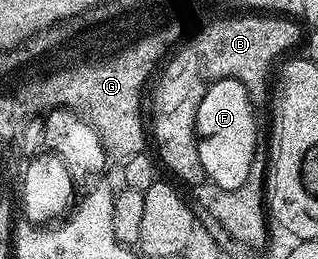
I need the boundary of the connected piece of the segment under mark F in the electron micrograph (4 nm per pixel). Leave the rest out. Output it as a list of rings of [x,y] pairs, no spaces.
[[[223,79],[212,83],[206,89],[206,97],[202,99],[204,107],[198,108],[198,129],[204,135],[204,143],[200,143],[199,155],[204,155],[204,169],[207,182],[212,182],[213,188],[222,191],[236,191],[246,177],[250,177],[250,169],[256,159],[256,111],[254,100],[248,96],[248,91],[236,79]]]

